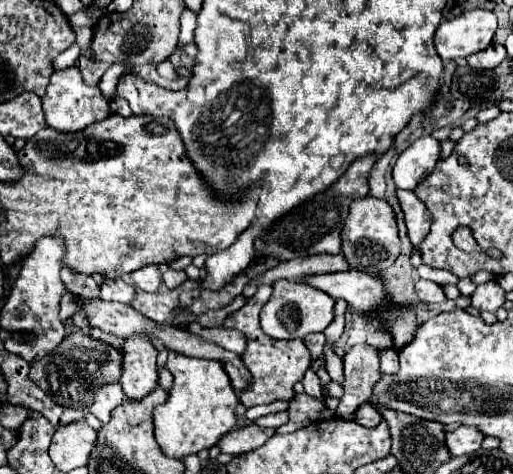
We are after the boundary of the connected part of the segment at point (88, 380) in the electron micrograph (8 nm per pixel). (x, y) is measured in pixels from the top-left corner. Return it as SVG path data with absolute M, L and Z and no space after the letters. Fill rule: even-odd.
M76 330L68 334L54 352L30 364L30 380L36 382L60 406L76 404L76 408L88 408L94 402L96 390L122 378L122 360L124 354L120 348L114 348L102 340L96 340ZM62 384L68 384L68 398L62 396Z

